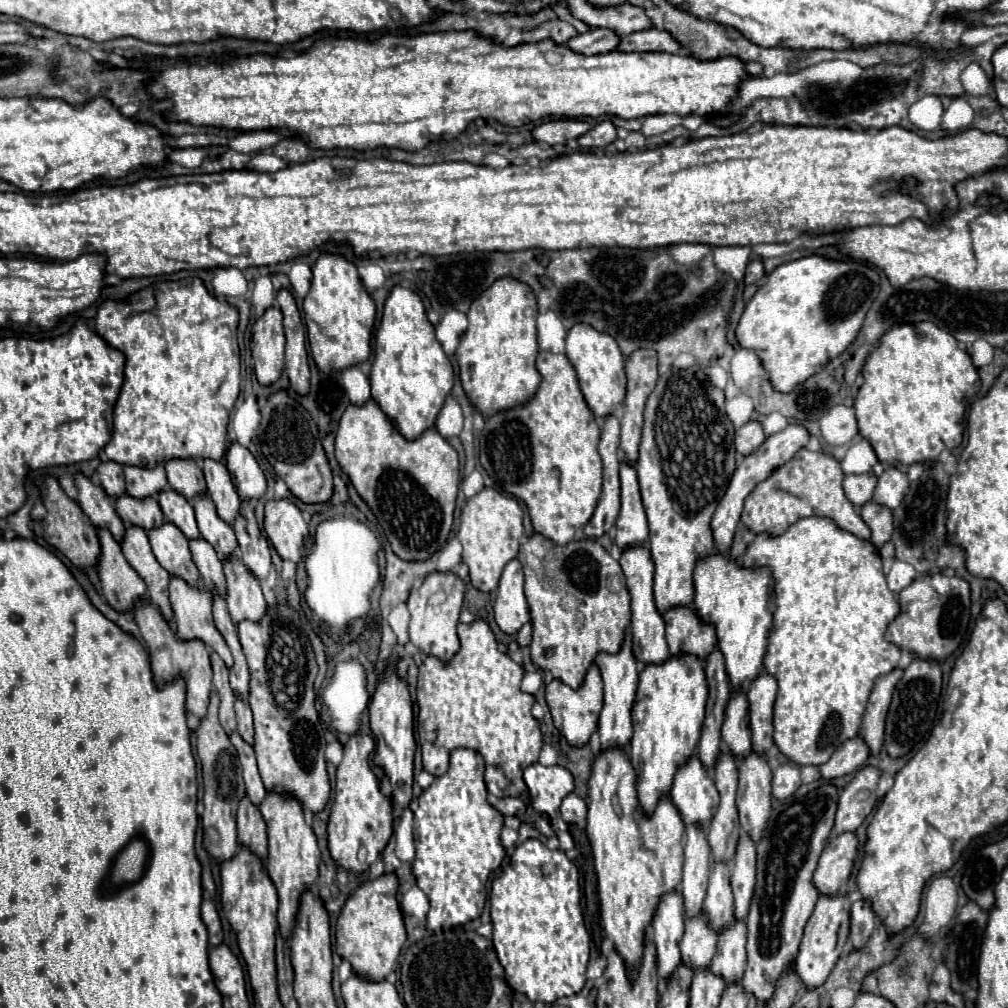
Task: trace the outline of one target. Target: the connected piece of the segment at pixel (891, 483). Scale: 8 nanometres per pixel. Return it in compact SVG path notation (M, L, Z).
M896 467L888 469L878 477L878 485L874 491L874 501L878 505L896 509L902 503L902 497L906 495L908 489L908 475Z

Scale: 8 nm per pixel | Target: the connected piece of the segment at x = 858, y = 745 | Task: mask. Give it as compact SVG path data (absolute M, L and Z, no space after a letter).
M860 737L844 741L836 749L834 757L830 757L830 761L820 767L820 777L824 781L844 777L844 775L856 771L858 767L862 767L866 763L866 759L868 759L868 749Z

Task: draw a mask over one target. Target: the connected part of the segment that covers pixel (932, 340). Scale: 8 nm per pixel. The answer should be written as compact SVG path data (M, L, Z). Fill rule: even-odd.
M930 321L918 325L898 325L882 337L882 345L872 351L862 373L864 385L858 391L854 409L860 435L872 445L880 463L934 463L944 449L952 451L962 443L966 401L980 391L980 377L970 355L950 333L930 325Z

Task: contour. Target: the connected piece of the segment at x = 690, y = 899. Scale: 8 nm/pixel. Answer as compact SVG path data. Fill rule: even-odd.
M686 829L686 847L684 847L684 877L682 877L682 897L686 917L696 917L702 911L708 875L710 875L710 845L704 833L698 829Z

